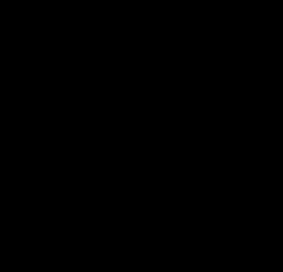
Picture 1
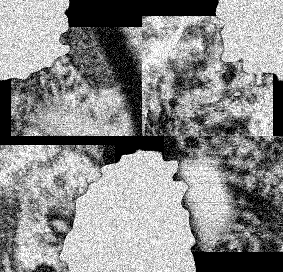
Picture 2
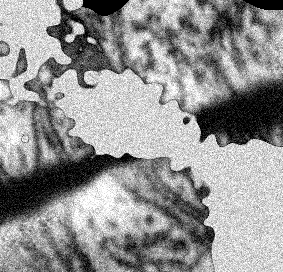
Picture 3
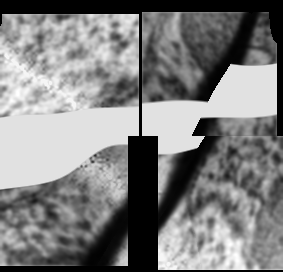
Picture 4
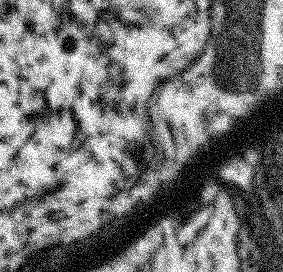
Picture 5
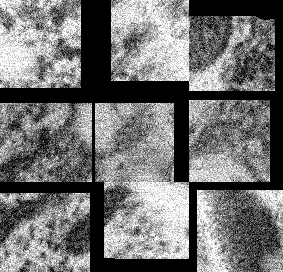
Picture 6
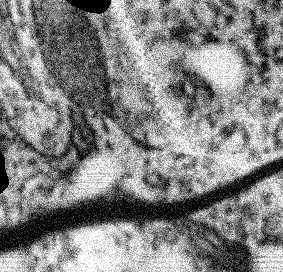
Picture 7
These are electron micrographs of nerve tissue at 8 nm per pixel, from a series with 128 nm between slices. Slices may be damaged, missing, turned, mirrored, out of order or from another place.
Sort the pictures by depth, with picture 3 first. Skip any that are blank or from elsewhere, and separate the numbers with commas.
3, 7, 4, 5, 2, 6

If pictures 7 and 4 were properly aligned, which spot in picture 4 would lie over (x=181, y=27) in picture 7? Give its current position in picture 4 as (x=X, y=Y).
(x=95, y=20)

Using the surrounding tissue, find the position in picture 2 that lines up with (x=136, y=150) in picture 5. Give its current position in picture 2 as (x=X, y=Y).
(x=154, y=111)

